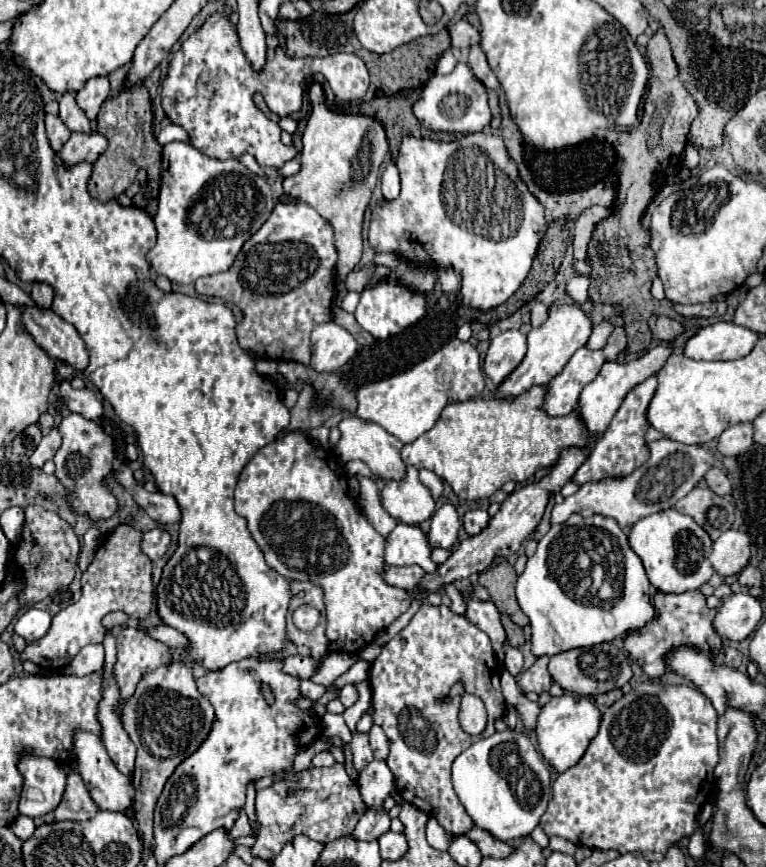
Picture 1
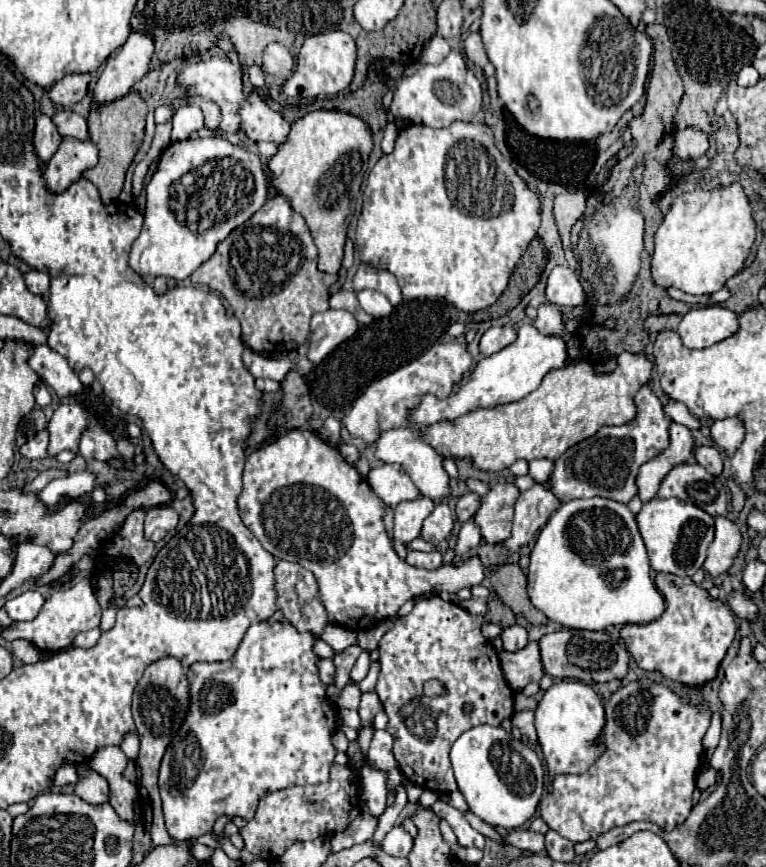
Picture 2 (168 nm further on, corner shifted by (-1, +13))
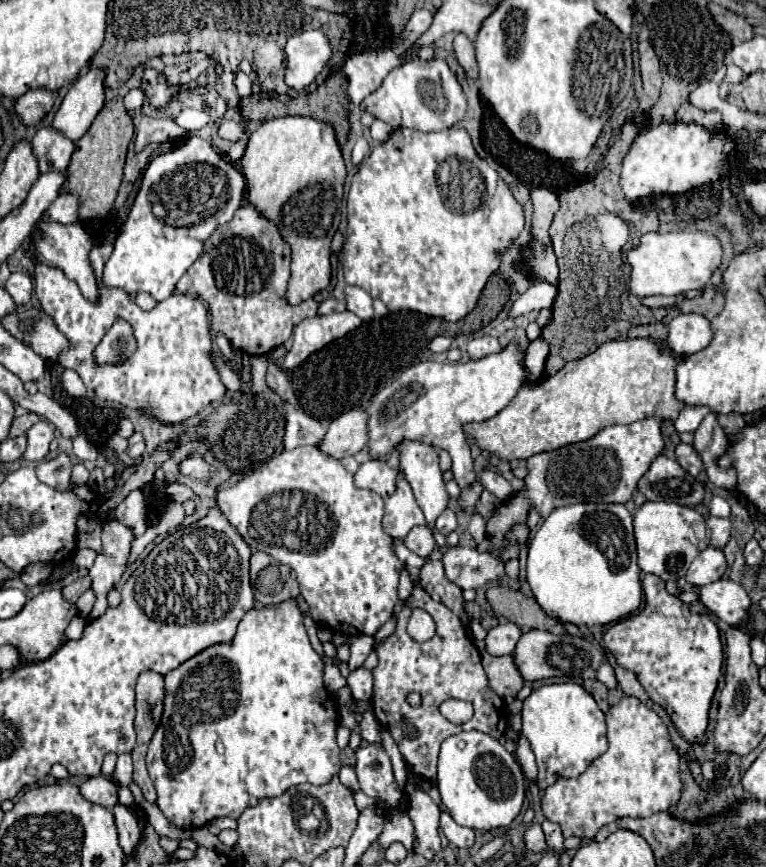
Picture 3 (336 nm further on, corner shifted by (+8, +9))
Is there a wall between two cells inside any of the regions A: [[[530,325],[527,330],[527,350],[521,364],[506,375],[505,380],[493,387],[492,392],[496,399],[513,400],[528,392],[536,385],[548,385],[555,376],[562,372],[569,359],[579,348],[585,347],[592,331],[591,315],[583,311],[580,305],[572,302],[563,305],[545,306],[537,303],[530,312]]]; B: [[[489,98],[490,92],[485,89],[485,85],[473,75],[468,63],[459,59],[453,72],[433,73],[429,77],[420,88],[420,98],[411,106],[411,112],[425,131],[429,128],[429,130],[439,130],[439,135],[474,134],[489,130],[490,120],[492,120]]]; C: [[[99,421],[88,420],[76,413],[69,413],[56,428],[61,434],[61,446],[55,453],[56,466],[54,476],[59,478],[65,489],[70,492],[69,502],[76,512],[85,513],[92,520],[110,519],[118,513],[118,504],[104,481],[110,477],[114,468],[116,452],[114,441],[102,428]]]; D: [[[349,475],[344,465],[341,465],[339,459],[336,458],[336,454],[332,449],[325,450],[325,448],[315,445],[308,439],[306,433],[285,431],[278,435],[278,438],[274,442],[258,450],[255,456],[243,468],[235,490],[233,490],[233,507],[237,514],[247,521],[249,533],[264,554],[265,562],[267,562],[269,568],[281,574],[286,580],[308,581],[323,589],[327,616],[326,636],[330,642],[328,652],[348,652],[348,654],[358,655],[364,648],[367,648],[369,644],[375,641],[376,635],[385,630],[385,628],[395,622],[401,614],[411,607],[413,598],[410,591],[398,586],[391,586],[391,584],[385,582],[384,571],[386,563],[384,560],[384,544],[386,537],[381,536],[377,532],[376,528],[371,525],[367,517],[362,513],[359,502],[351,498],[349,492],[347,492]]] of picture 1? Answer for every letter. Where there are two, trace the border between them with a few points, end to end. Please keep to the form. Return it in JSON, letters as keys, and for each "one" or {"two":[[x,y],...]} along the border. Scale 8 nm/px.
{"A":{"two":[[549,307],[547,319],[540,326],[529,328]]},"B":"one","C":"one","D":"one"}

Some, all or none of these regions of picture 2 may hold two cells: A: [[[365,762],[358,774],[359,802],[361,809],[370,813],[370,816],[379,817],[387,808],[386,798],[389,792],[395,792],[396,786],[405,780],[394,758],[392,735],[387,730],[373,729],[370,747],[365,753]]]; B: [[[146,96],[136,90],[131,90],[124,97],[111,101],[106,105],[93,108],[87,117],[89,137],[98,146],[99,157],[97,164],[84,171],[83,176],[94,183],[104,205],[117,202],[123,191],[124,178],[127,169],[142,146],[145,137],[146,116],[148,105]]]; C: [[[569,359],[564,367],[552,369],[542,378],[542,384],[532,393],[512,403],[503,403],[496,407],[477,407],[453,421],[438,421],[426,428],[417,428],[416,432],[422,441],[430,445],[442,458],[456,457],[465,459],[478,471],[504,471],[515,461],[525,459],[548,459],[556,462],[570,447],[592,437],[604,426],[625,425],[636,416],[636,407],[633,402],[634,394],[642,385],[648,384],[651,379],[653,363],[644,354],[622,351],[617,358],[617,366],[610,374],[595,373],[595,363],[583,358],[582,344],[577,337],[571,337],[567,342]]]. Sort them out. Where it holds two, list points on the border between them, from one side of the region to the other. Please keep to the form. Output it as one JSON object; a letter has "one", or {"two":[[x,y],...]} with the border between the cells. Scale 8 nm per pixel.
{"A":{"two":[[366,763],[381,768],[386,773],[386,788],[389,791]]},"B":"one","C":"one"}

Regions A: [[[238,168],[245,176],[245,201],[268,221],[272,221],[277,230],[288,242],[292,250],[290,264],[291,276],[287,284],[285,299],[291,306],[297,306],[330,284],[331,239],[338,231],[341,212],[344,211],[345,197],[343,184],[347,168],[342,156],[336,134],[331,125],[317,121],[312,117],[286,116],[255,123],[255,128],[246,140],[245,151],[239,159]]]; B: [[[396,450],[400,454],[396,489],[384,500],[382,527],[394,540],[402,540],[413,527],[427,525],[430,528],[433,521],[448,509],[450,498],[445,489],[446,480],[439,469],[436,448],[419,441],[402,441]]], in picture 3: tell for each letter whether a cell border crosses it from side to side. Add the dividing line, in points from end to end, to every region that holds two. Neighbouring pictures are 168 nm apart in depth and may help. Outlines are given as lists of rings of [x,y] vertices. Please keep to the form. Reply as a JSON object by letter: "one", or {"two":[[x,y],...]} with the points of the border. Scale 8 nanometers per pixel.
{"A":"one","B":{"two":[[398,469],[404,475],[427,524]]}}

